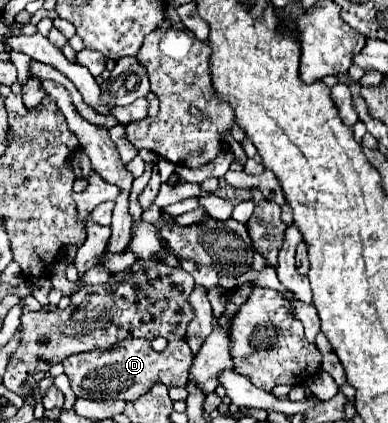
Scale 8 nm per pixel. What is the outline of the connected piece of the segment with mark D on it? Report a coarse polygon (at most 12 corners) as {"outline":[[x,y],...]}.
{"outline":[[146,339],[62,361],[76,397],[136,401],[154,383],[184,387],[184,339]]}

